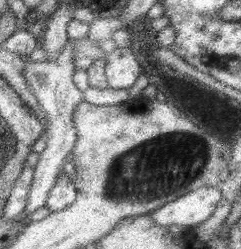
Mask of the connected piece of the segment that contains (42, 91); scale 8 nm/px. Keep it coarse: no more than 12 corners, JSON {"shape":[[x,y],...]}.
{"shape":[[75,40],[53,61],[27,59],[48,142],[23,218],[47,205],[77,143]]}

